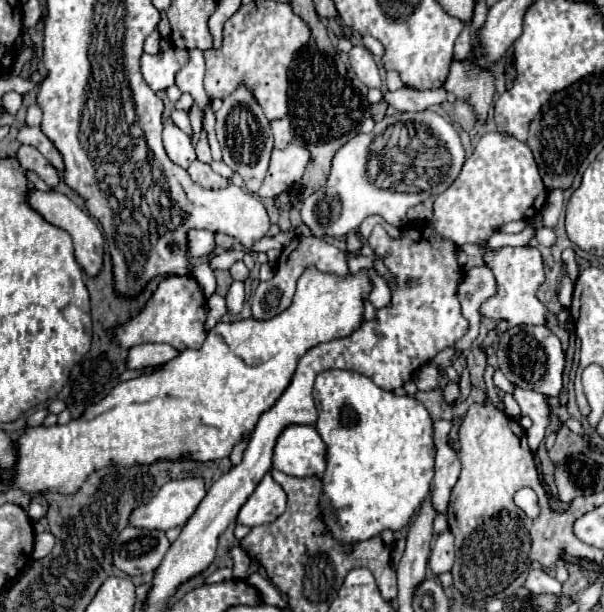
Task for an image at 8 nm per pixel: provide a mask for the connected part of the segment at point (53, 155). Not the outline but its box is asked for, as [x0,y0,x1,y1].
[19,127,63,171]

